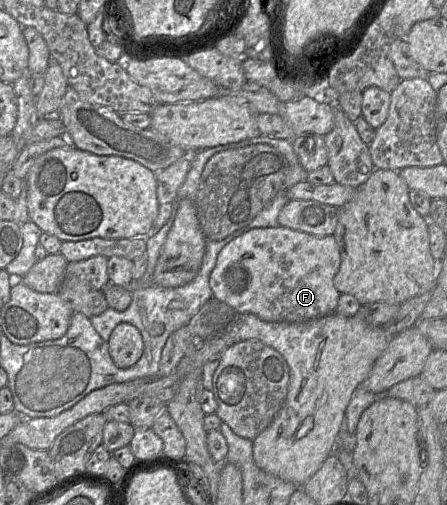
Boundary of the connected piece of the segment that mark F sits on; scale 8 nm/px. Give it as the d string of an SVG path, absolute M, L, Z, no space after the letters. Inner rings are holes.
M283 226L253 228L236 237L222 248L218 255L216 266L210 275L210 288L213 292L213 297L219 299L222 302L225 302L234 308L237 313L251 313L268 322L303 322L336 312L341 293L335 288L333 279L340 268L340 264L340 251L333 235L315 236Z

